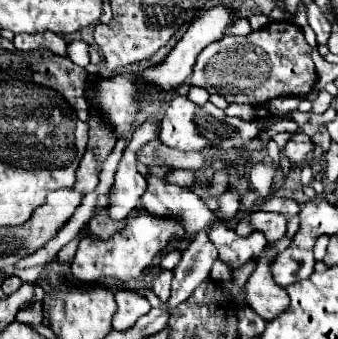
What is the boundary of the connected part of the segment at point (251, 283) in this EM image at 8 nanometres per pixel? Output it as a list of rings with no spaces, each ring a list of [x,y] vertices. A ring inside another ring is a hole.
[[[268,251],[262,255],[256,271],[250,275],[246,283],[246,303],[248,307],[258,313],[262,319],[272,321],[288,307],[288,295],[284,287],[276,285],[270,273],[270,261],[274,259],[276,251]]]

